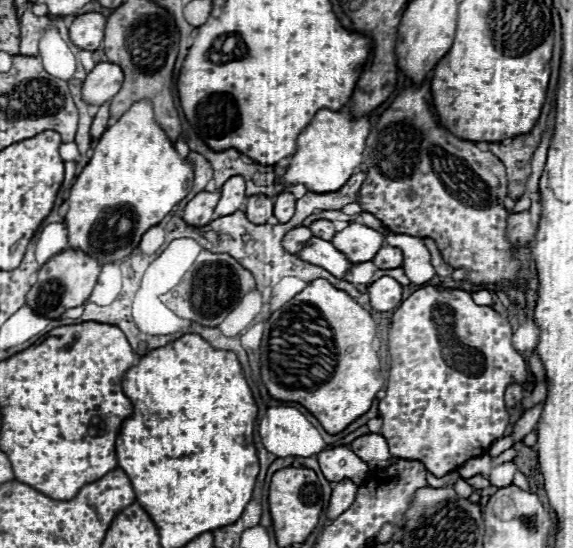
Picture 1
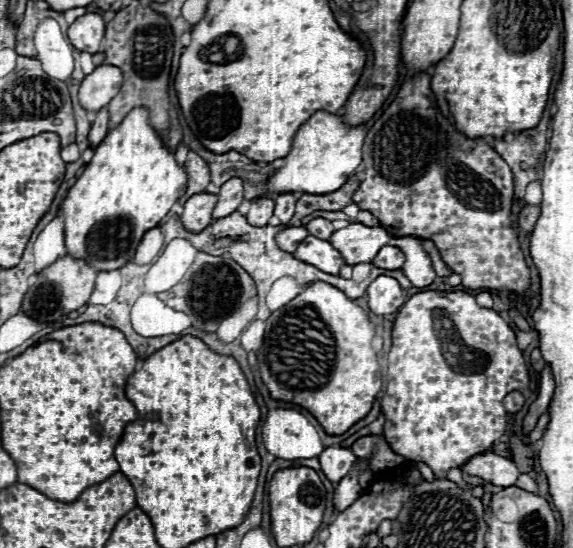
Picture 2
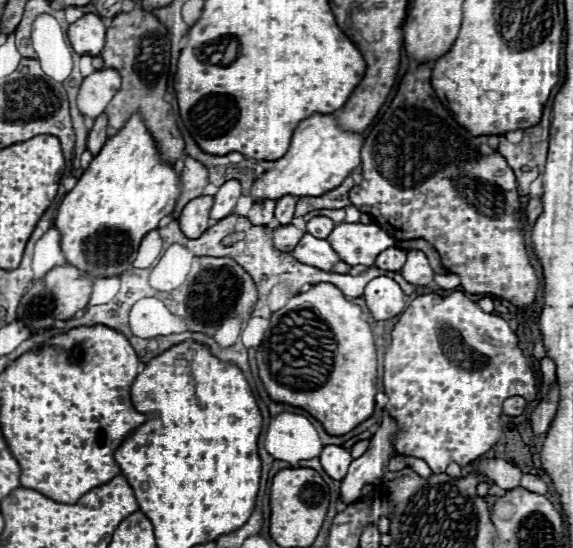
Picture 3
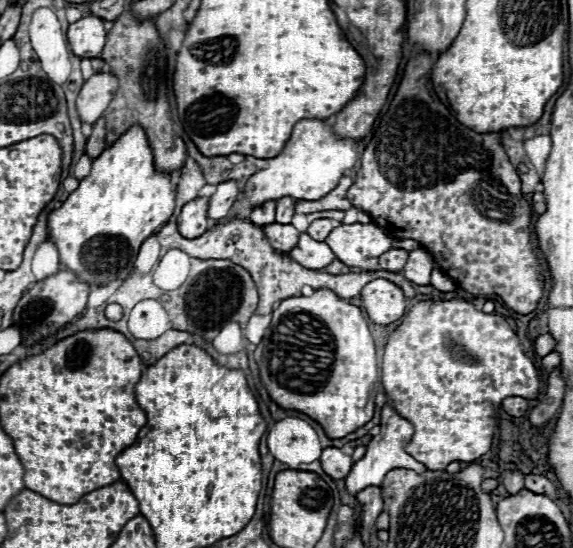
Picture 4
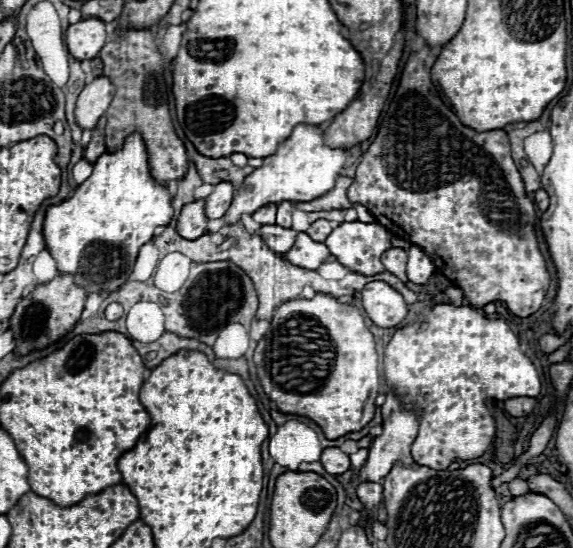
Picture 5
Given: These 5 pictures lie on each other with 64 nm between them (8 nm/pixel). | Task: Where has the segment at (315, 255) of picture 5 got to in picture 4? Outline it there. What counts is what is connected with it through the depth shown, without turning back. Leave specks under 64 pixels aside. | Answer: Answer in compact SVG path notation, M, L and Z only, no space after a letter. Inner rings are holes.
M300 234L298 244L288 252L288 256L294 262L298 262L298 264L302 264L304 268L310 268L310 270L326 268L336 258L332 254L332 250L328 248L328 244L318 242L314 238L310 238L308 234Z

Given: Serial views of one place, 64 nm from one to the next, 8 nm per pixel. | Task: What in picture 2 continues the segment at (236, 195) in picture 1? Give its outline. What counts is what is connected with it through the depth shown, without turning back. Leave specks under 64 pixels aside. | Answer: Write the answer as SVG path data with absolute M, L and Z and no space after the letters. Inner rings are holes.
M230 178L218 192L218 204L212 212L214 220L218 218L224 218L224 216L230 216L238 206L240 202L244 200L244 190L242 190L242 180L240 178Z

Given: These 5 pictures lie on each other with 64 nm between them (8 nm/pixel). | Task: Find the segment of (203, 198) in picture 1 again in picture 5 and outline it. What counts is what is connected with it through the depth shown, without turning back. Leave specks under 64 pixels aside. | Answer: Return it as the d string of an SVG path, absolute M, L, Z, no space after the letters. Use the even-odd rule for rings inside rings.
M204 200L190 202L182 208L178 218L178 234L186 240L196 240L206 234L206 216L204 216Z

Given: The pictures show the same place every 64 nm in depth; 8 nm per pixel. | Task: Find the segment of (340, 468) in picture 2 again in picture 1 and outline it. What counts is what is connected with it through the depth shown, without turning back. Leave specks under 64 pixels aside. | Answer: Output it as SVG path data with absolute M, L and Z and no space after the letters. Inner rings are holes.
M336 446L320 452L318 462L322 474L330 482L340 482L344 478L350 478L358 486L362 486L368 476L368 466L346 446Z

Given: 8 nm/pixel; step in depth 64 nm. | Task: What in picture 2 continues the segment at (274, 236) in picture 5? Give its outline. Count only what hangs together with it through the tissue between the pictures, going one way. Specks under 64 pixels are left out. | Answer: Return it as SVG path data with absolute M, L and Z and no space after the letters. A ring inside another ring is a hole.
M300 226L300 228L284 228L276 236L276 244L284 252L294 252L296 244L300 244L300 240L304 240L304 236L308 236L308 230L304 226Z

